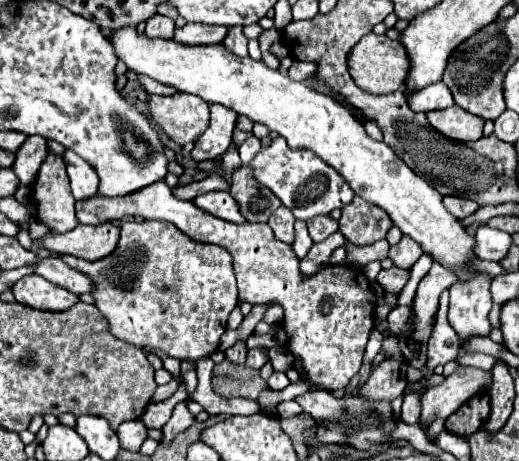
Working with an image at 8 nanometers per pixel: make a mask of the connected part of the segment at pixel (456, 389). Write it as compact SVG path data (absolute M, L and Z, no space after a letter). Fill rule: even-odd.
M456 367L450 377L424 393L420 421L424 423L424 427L428 427L434 417L448 419L470 397L490 391L490 385L492 371L484 371L478 367Z

